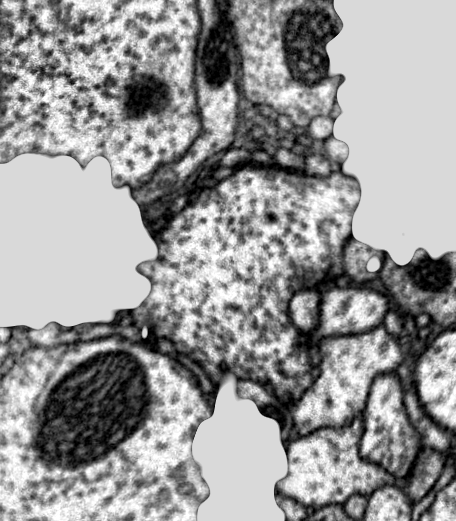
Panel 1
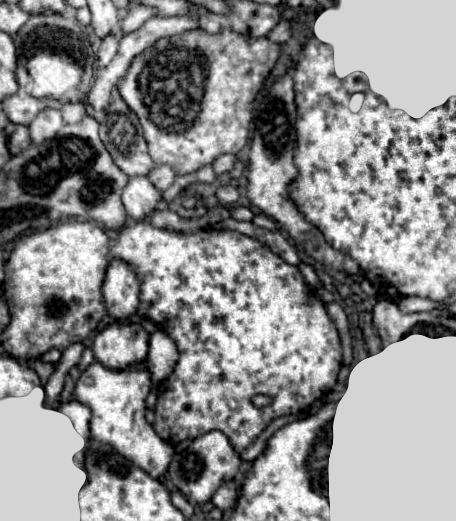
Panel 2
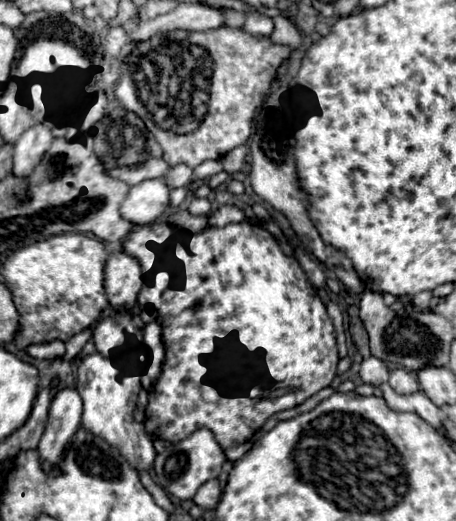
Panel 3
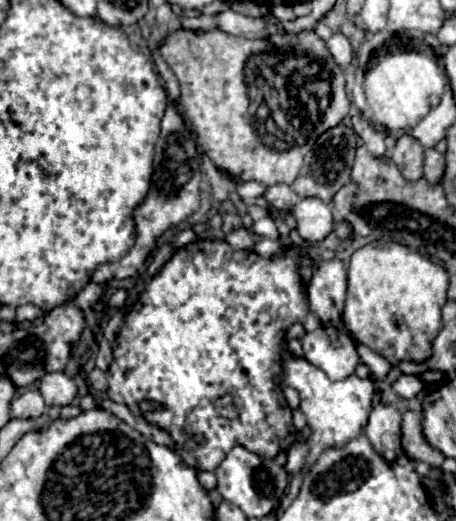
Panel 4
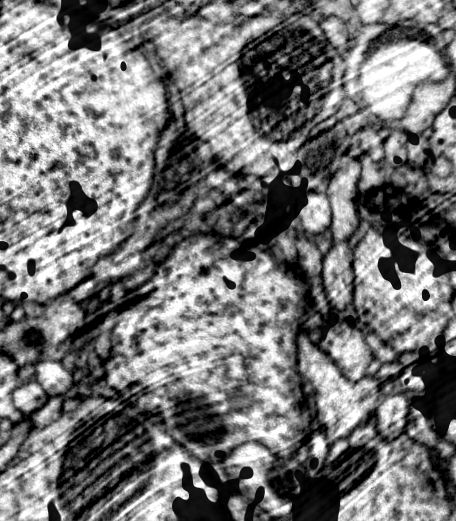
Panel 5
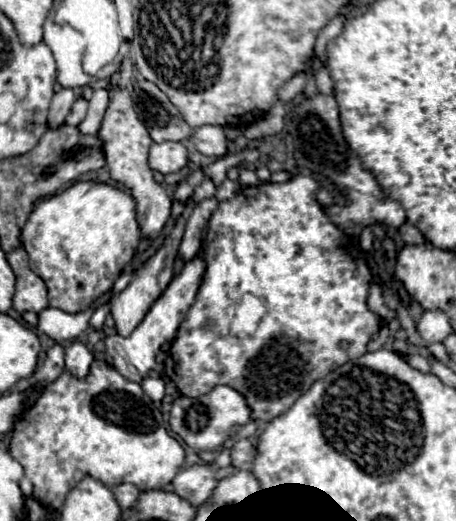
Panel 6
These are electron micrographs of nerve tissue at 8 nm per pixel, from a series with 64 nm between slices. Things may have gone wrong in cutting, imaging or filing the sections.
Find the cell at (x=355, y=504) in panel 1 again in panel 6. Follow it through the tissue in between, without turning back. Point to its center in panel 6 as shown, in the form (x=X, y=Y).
(x=127, y=495)

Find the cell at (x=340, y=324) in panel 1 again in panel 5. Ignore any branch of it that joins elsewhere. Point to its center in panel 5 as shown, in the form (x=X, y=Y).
(x=341, y=341)

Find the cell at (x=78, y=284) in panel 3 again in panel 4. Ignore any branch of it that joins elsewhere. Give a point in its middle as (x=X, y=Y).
(x=393, y=303)

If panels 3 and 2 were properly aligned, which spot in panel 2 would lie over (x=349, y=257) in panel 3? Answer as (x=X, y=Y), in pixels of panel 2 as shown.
(x=354, y=257)

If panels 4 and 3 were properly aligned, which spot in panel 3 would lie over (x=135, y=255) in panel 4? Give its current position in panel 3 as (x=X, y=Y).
(x=315, y=241)

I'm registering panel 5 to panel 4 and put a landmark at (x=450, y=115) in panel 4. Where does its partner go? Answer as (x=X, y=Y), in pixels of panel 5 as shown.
(x=445, y=102)

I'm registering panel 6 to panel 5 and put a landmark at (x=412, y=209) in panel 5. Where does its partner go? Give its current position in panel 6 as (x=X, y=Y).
(x=50, y=168)

